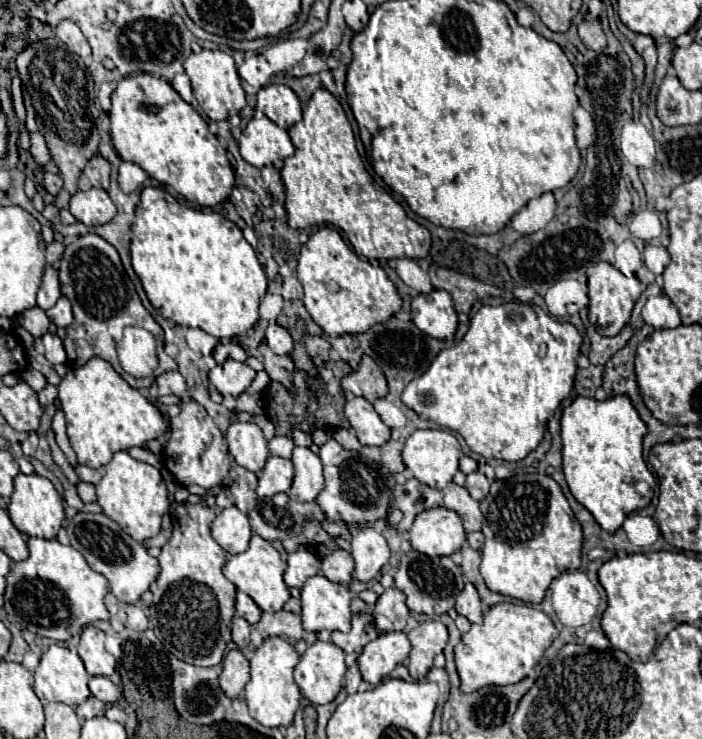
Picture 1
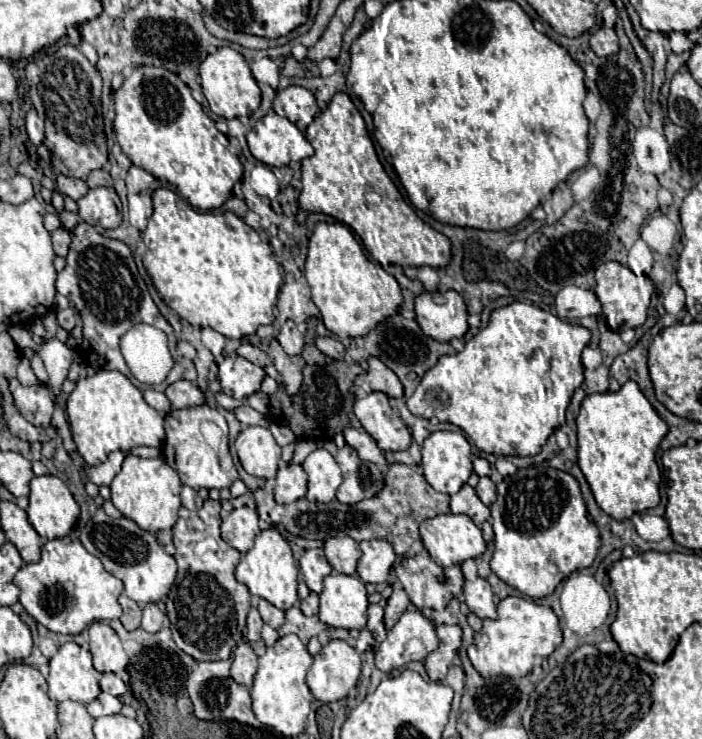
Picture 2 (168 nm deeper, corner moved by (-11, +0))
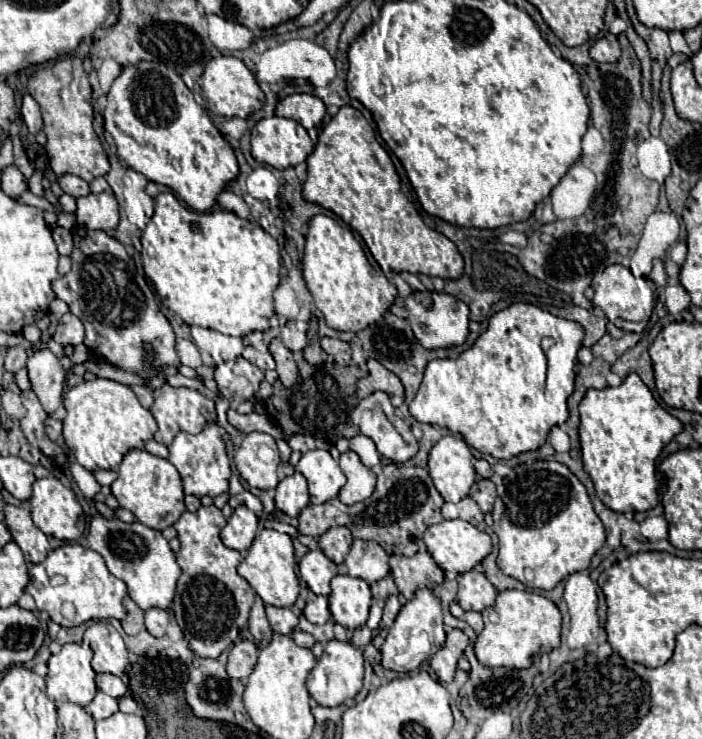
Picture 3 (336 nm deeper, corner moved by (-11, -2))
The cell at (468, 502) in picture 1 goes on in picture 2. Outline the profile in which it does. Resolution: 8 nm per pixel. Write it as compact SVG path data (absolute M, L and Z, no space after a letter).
M465 484L457 494L451 496L451 512L469 516L477 526L481 526L491 516L489 506L485 506L479 500L479 496L475 494L475 490L469 484Z

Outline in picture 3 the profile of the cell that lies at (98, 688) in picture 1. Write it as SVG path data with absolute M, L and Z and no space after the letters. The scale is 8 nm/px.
M97 674L95 684L99 690L103 690L105 694L109 694L113 698L121 698L127 692L127 686L123 684L123 680L117 676L111 676L111 674Z

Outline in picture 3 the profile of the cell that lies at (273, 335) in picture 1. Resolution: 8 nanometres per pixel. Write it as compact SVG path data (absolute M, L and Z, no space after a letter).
M287 320L287 324L283 326L283 330L281 330L281 340L283 340L283 344L285 344L291 352L299 352L299 350L303 350L303 348L307 346L305 334L303 334L301 330L297 330L297 326L295 326L293 320Z

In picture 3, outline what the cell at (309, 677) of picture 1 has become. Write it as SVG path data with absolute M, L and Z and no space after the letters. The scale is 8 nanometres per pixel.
M331 640L325 646L323 656L319 658L317 666L311 670L311 676L307 678L307 690L311 698L319 706L339 706L347 698L355 698L363 688L363 654L359 648L355 648L351 642L339 642Z

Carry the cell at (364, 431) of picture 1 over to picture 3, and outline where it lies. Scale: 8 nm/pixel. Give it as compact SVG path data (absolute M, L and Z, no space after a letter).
M373 392L371 396L363 398L355 406L355 410L351 412L351 422L355 426L359 426L361 434L369 436L375 442L375 446L377 446L377 450L379 450L381 456L385 456L385 458L389 458L389 460L393 460L397 464L413 458L417 454L417 450L419 450L417 440L415 440L411 428L401 418L395 416L395 408L391 406L389 394L385 394L385 392Z

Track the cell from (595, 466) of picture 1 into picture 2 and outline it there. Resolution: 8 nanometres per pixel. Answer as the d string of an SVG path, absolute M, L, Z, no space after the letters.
M625 382L619 392L589 394L581 402L577 416L577 462L599 508L617 522L659 504L661 472L655 462L655 450L665 434L667 424L655 414L635 382Z

